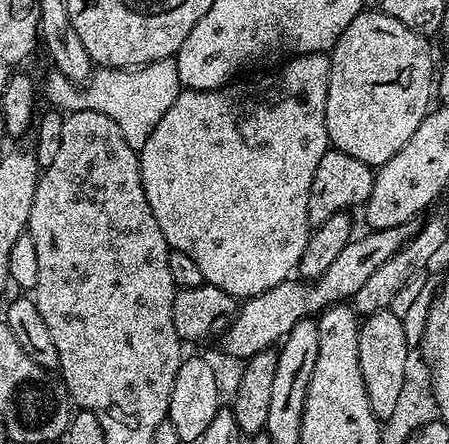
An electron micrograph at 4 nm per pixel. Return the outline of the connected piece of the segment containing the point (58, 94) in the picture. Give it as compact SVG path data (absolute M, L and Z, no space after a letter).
M163 58L135 70L110 70L107 68L93 69L88 81L79 88L77 83L66 80L62 72L55 68L49 69L49 74L42 82L42 98L48 101L49 107L61 112L73 110L93 110L102 112L118 124L122 131L122 140L130 144L130 148L140 151L142 144L150 140L150 132L154 132L154 124L166 116L170 104L178 100L181 92L180 77L175 61Z

